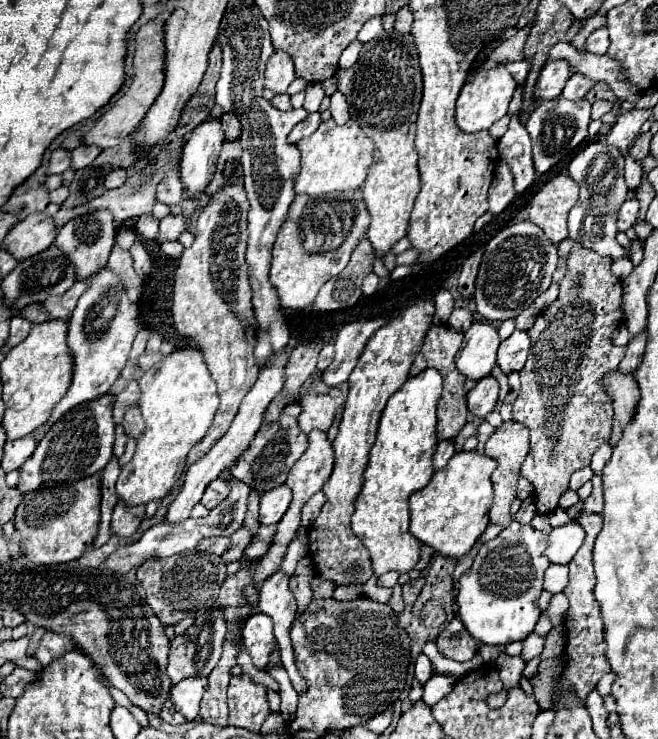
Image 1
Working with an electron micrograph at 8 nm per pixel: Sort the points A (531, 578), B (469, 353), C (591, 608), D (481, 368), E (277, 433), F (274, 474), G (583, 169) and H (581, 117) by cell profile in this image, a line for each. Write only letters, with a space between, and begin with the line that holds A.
A
B D
C
E F
G
H

